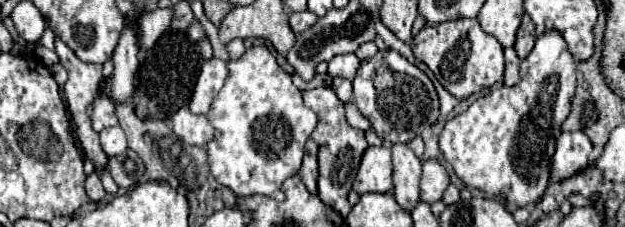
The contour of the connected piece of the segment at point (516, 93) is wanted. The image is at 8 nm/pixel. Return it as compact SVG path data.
M544 31L536 39L532 53L522 61L522 81L518 85L494 89L488 97L478 99L462 115L448 121L442 129L440 151L454 167L456 175L468 187L476 187L488 195L502 195L508 211L538 203L550 179L550 159L554 155L556 137L560 135L560 125L570 113L570 99L576 89L576 67L578 63L574 61L564 37L558 31Z

